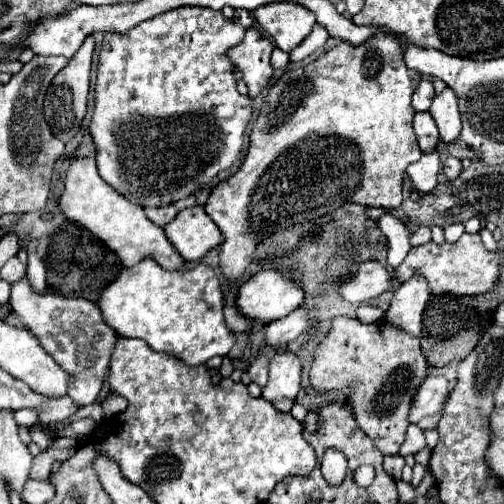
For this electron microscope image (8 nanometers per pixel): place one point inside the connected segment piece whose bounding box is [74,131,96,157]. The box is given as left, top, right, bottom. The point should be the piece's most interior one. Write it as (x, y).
(86, 149)

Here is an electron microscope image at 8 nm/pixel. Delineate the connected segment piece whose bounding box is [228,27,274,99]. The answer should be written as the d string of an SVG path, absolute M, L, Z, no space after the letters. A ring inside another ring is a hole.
M250 27L246 29L246 37L242 39L242 43L232 47L228 53L234 65L244 73L250 99L254 99L270 81L272 49L274 49L272 41L256 27Z

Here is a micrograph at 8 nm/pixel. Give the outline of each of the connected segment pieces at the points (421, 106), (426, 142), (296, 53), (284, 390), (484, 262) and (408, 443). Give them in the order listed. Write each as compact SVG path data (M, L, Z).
M422 79L420 85L416 87L414 95L412 95L412 105L414 105L414 109L416 109L416 111L428 111L434 95L436 95L436 91L434 91L432 83L430 83L428 79Z
M416 113L414 131L424 153L432 153L438 147L438 127L434 127L434 119L428 113Z
M316 23L316 25L312 27L310 35L290 53L290 59L292 59L294 63L300 63L302 59L306 59L306 57L310 57L314 51L318 51L318 49L326 43L326 39L328 39L328 31L326 31L324 27L320 27L320 23Z
M278 351L270 361L270 379L262 397L278 411L290 413L300 391L300 359L294 353Z
M464 233L456 243L438 245L438 243L430 241L426 245L418 245L418 247L410 249L410 253L402 261L402 265L396 267L394 277L400 283L404 283L414 273L422 273L432 295L442 295L442 293L478 295L478 293L486 293L494 287L494 283L500 277L500 269L502 269L500 251L488 251L478 233L474 233L474 235Z
M410 425L410 427L408 427L408 433L406 433L406 441L404 441L402 447L400 447L400 455L402 455L402 457L414 455L414 453L418 453L422 447L426 447L424 433L420 431L418 425Z

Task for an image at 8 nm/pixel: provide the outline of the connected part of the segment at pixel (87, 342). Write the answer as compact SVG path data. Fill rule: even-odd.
M26 275L12 285L10 305L24 323L24 327L34 333L40 345L56 359L56 363L66 373L70 373L68 395L80 407L94 403L106 381L110 369L110 355L118 341L118 335L112 331L112 327L104 323L100 309L92 301L82 297L64 297L52 291L36 293Z

